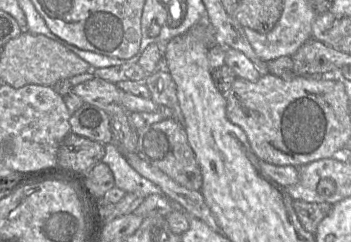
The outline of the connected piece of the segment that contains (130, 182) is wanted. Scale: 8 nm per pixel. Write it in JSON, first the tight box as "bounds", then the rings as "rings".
{"bounds":[101,140,163,197],"rings":[[[113,140],[104,146],[105,155],[101,162],[110,167],[116,187],[125,193],[141,193],[145,197],[152,194],[163,194],[158,186],[141,176],[128,164]]]}

